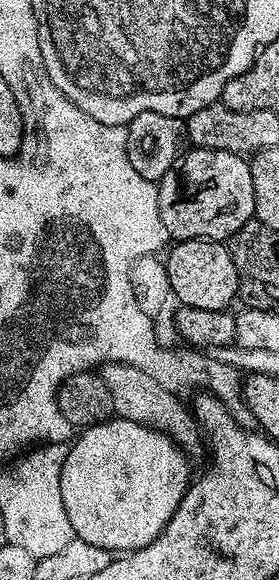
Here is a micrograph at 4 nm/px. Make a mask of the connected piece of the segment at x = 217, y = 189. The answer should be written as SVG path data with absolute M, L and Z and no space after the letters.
M189 148L172 169L166 171L166 175L162 175L156 190L162 223L166 226L169 238L176 241L227 242L247 221L253 220L256 212L252 166L241 154L230 151Z

